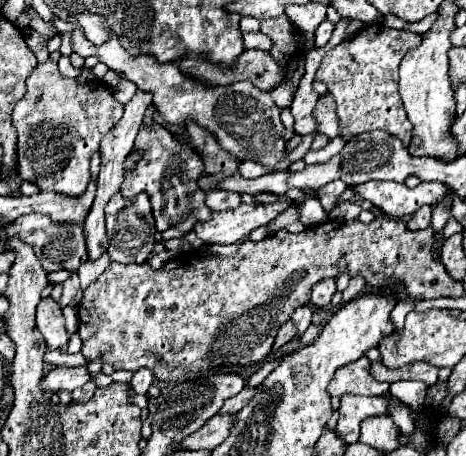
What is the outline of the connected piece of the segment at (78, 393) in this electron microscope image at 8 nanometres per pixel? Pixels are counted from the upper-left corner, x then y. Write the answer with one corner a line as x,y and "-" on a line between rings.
89,380
85,386
81,386
81,388
75,388
73,392
71,392
71,396
73,396
73,402
77,402
77,404
85,404
85,402
89,402
91,400
91,396
93,396
93,392
95,392
95,382
93,380

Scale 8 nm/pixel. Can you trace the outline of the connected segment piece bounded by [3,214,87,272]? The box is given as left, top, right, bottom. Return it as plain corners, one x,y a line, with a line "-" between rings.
25,214
25,216
19,216
17,220
9,222
5,228
3,228
3,234
5,236
17,236
21,242
29,244
33,250
35,250
35,256
39,260
47,258
49,256
49,268
45,268
47,272
53,272
53,270
77,270
79,264
87,262
87,252
85,252
85,236
83,236
83,224
75,224
73,228
71,226
61,226
61,224
53,224
47,216
43,214

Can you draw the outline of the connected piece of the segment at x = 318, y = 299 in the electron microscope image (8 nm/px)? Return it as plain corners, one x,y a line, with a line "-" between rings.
325,278
325,280
321,280
321,282
317,282
317,284
313,286
311,304
313,304
315,308
325,308
325,306
331,302
333,294
335,294
335,280

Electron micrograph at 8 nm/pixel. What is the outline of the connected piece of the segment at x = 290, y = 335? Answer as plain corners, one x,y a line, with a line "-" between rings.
291,320
289,322
285,322
281,328
279,328
279,332
277,332
277,340
273,342
273,352
275,350
279,350
283,344
287,344
289,340
293,340
295,338
295,326
291,324

